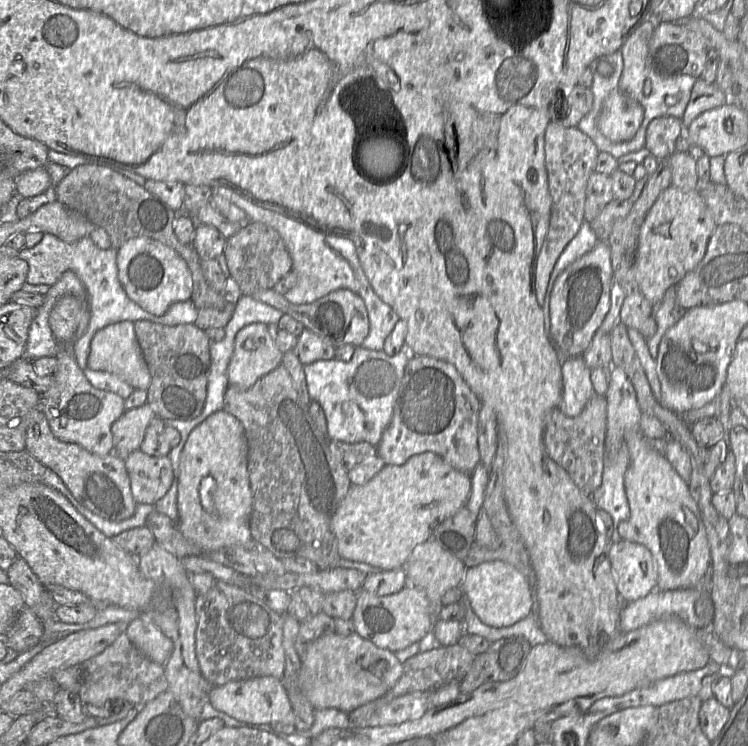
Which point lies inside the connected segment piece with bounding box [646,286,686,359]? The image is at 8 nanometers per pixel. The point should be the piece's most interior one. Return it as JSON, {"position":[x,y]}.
{"position":[667,313]}

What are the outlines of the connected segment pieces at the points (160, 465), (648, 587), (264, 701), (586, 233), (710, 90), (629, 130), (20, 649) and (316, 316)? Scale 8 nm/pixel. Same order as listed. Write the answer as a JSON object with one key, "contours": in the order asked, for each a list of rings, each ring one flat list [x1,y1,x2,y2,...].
{"contours":[[[137,450,124,463,136,503,155,505,171,488,174,472,169,456,155,457]],[[619,539,608,548,617,590,627,602,646,597,657,586,658,572,650,550,642,544]],[[261,676,240,681,231,681,212,687,208,692,208,701,218,711,241,722,253,724,271,724,281,722,294,726,294,714,290,700,280,679]],[[584,220,576,236,568,243,568,245,565,247,560,257,558,258,550,275,544,305,541,306,544,313,544,329,548,336,550,329,549,302,555,281,566,267,583,256,585,253,592,250,596,246,598,241,599,240,590,227,590,224,586,220]],[[701,77,697,78,681,119,683,126,688,127,702,113,728,102,730,102,729,94,724,93,714,83,708,83]],[[619,88,605,98,598,117,598,129,613,142,625,142,637,133,644,117,643,107]],[[25,606,6,633,6,646,19,654,26,652,39,644,43,630,43,623]],[[273,289,258,291,251,297,290,315,302,323,304,329,312,331,335,348,346,344,361,346,369,333,369,319,364,301,348,289,335,290,312,303,301,305,288,302,283,295,276,293]]]}

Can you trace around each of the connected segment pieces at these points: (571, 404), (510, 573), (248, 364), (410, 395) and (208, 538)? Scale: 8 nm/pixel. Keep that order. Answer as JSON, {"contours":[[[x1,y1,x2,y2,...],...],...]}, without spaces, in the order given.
{"contours":[[[583,356,566,358,561,365,562,398,558,410,574,417,581,413,588,401,595,394,590,379,591,369,583,360]],[[487,561,467,568,461,589,475,614,488,626,495,628,511,626,531,613,532,596,528,578,504,561]],[[252,323,236,335,228,367,229,385,248,389,282,364,283,353,275,345,268,327]],[[412,355,405,367,391,421,377,446,377,455,386,465,401,465,416,454,433,452,456,470,471,475,480,462,480,404,452,364,431,356]],[[214,412,189,434,179,461,177,508,179,530,203,553,252,539,248,442,243,425,232,414]]]}

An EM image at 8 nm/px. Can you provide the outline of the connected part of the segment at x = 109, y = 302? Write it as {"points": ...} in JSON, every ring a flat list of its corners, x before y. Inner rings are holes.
{"points":[[44,233,42,240,34,247,25,247,18,252,17,258,28,264,28,274,25,281,28,284,53,286,67,270,73,271,84,284,90,319,87,330,76,340,73,348,76,361,82,370,87,369,90,343,93,336,97,331,108,325,122,321,134,323,139,320,147,320,162,325,176,326,194,324,197,317,198,309,191,301,176,302,161,316,155,316,142,309,128,297,119,281,117,254,118,249,112,247,101,249,89,236,73,243,67,243,49,233]]}

